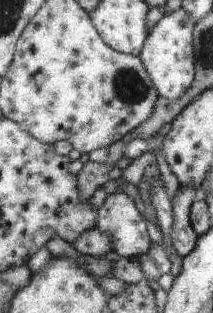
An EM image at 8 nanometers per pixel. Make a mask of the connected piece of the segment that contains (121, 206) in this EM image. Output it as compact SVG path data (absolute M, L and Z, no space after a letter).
M125 192L109 194L103 205L98 210L98 222L96 227L107 231L112 235L114 249L121 257L134 259L142 254L147 254L150 248L149 234L147 234L147 223L140 214L139 203L134 202Z

